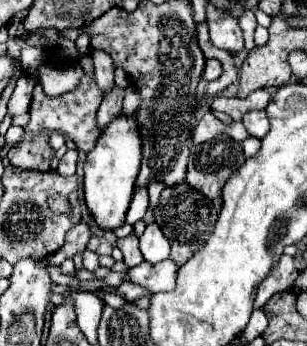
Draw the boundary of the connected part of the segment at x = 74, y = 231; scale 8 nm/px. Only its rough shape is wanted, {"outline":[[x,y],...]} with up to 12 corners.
{"outline":[[75,224],[59,252],[49,256],[51,264],[83,252],[91,238],[91,226]]}

